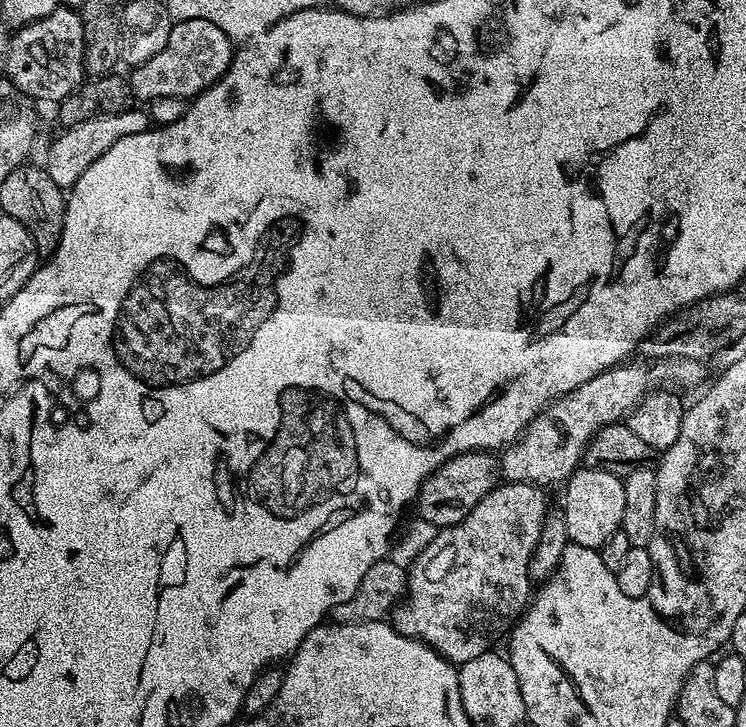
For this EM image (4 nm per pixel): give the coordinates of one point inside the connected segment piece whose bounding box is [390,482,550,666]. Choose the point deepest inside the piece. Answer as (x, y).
(471, 584)

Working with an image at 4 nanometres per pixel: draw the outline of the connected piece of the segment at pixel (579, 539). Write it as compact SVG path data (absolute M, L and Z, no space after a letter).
M579 467L563 485L566 534L571 543L599 550L610 534L621 531L622 514L626 510L624 481L617 473Z

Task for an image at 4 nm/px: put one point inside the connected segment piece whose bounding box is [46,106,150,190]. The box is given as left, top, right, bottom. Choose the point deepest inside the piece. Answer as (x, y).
(73, 153)

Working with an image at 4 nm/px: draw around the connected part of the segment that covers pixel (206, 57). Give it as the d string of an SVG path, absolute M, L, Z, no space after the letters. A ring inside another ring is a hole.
M206 18L177 20L166 38L166 46L131 69L132 94L137 101L151 102L158 98L195 98L226 74L234 55L234 42L214 22Z

